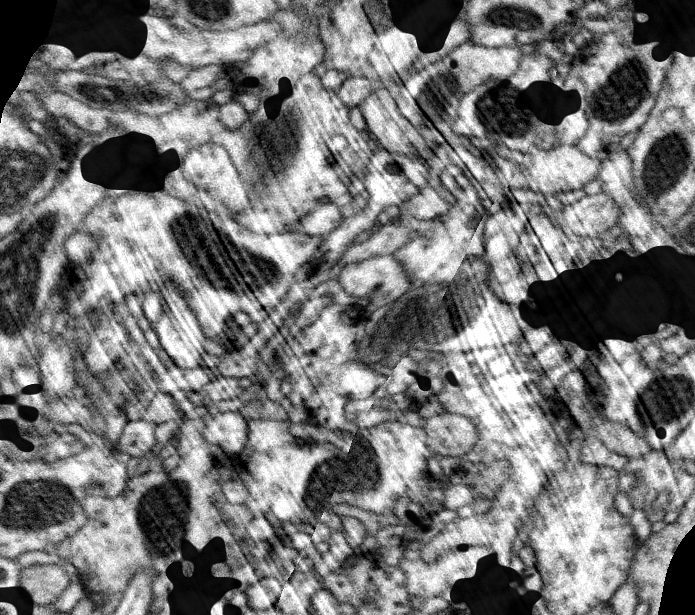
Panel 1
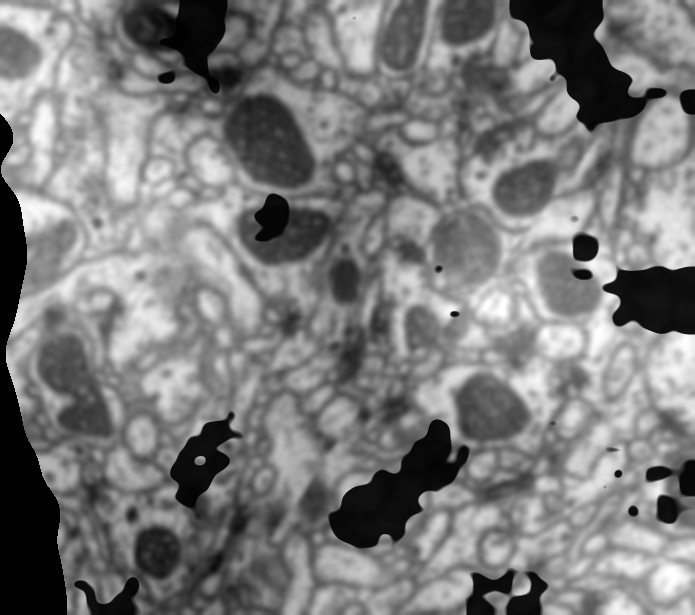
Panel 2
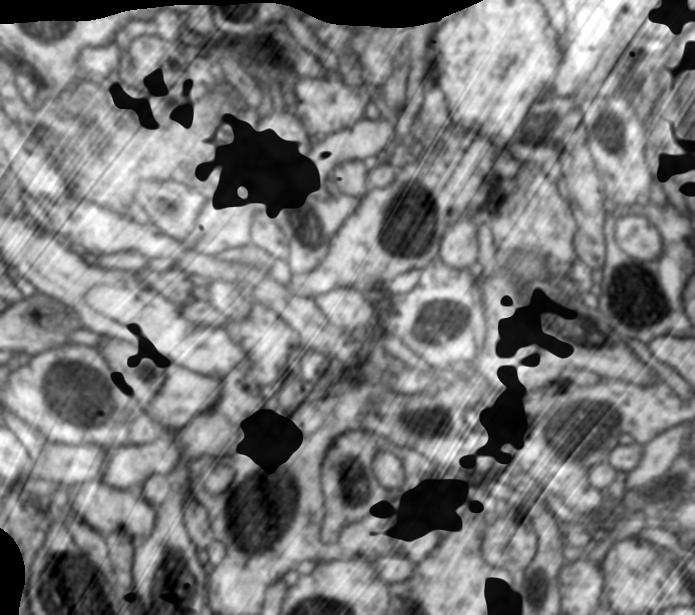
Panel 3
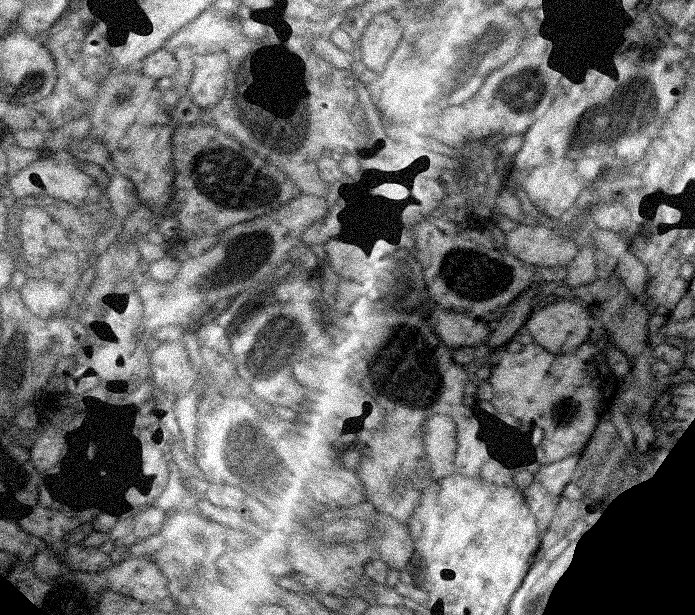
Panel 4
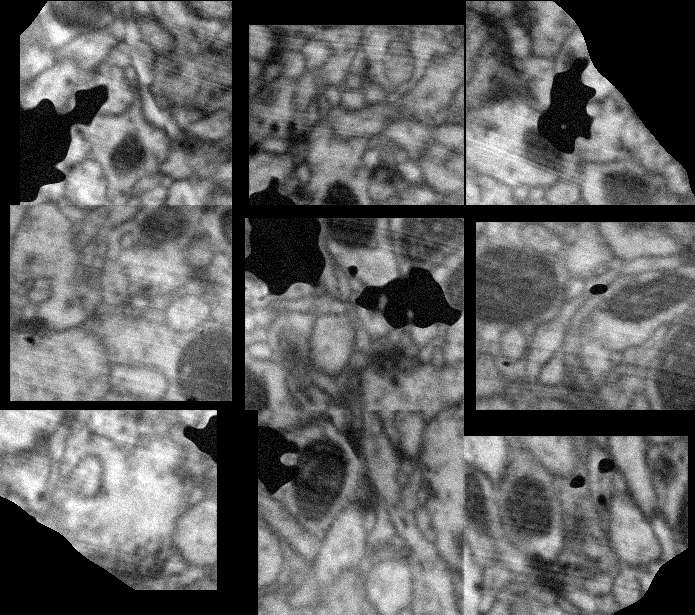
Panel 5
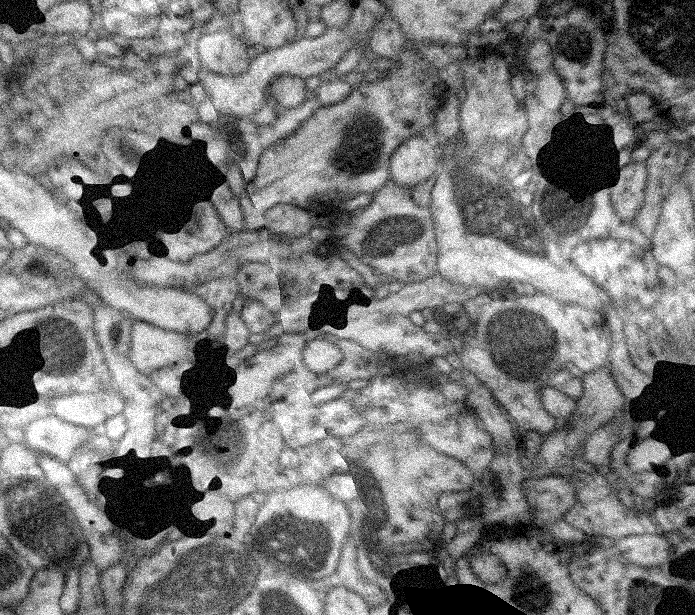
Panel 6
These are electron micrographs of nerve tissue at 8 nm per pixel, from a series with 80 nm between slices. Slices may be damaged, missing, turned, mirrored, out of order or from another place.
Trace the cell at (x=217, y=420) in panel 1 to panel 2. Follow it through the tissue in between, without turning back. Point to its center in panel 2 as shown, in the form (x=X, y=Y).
(x=338, y=419)

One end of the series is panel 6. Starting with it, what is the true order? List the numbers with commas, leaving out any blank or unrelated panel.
6, 3, 5, 4, 2, 1

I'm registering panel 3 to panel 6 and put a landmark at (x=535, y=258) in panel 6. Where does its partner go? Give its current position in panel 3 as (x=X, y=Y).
(x=603, y=353)

